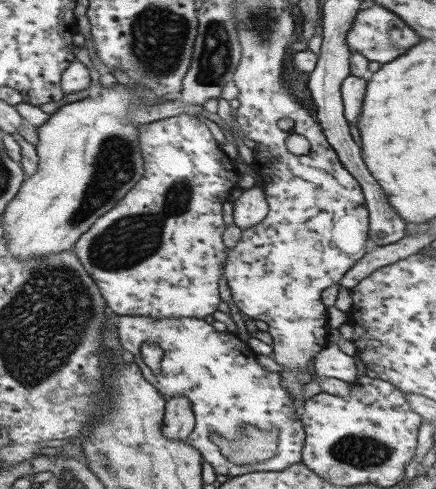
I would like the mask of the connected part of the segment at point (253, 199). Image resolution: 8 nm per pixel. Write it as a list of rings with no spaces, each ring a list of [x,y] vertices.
[[[261,183],[255,184],[249,189],[243,189],[243,193],[231,202],[233,205],[233,223],[237,228],[252,228],[265,219],[269,213],[267,198]]]

